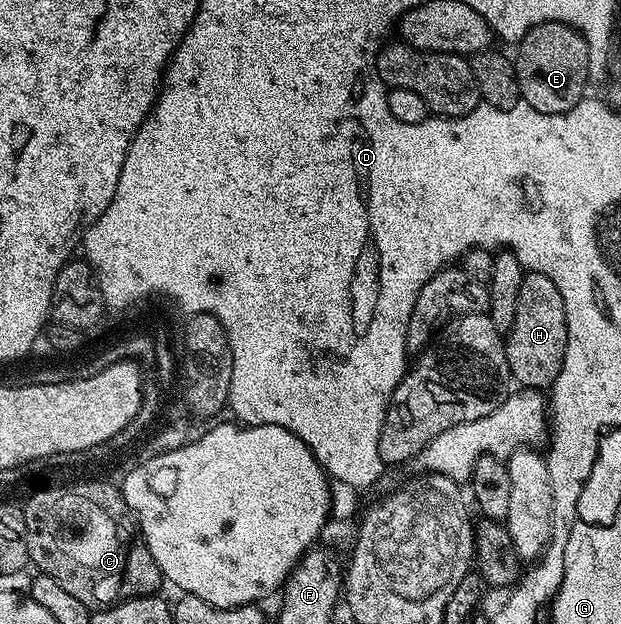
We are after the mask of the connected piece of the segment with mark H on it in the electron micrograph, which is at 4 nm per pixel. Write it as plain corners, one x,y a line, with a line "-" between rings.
537,271
525,274
520,292
518,293
518,305
514,313
514,325
506,333
504,339
504,352
508,362
508,374
513,380
516,379
521,388
524,389
548,389
552,382
558,377
558,373
564,364
564,354
568,348
568,322
566,321
566,309
562,301
562,293
558,293
558,285
550,281

